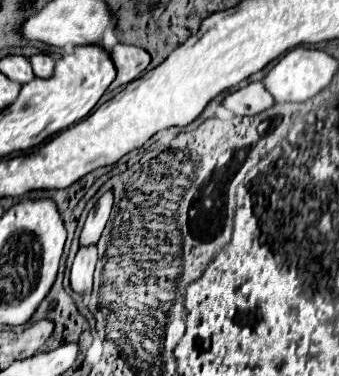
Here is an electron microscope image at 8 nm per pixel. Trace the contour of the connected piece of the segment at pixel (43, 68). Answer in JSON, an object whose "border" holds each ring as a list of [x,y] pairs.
{"border":[[[36,54],[30,58],[32,62],[32,68],[34,68],[34,74],[38,78],[50,78],[52,72],[54,72],[54,58],[48,56],[48,54]]]}

